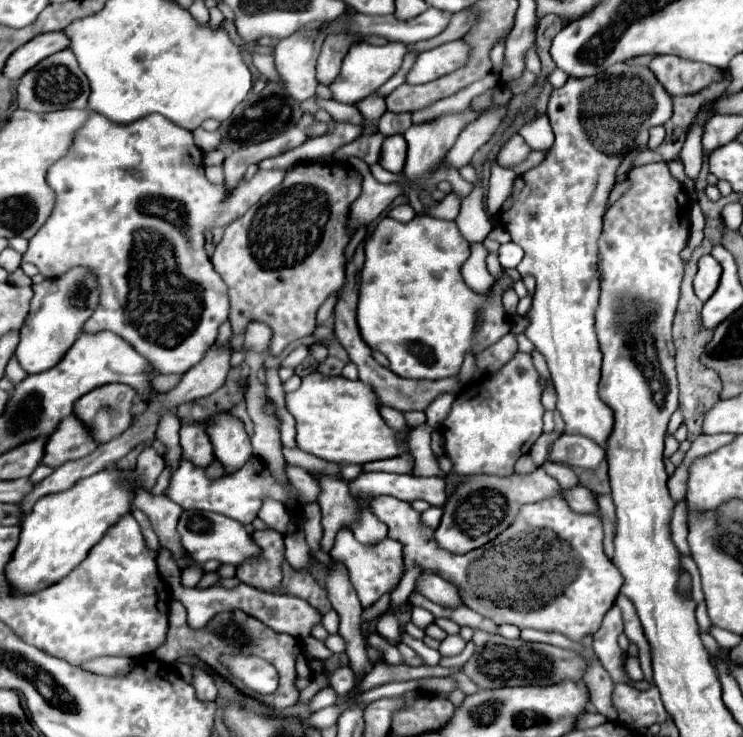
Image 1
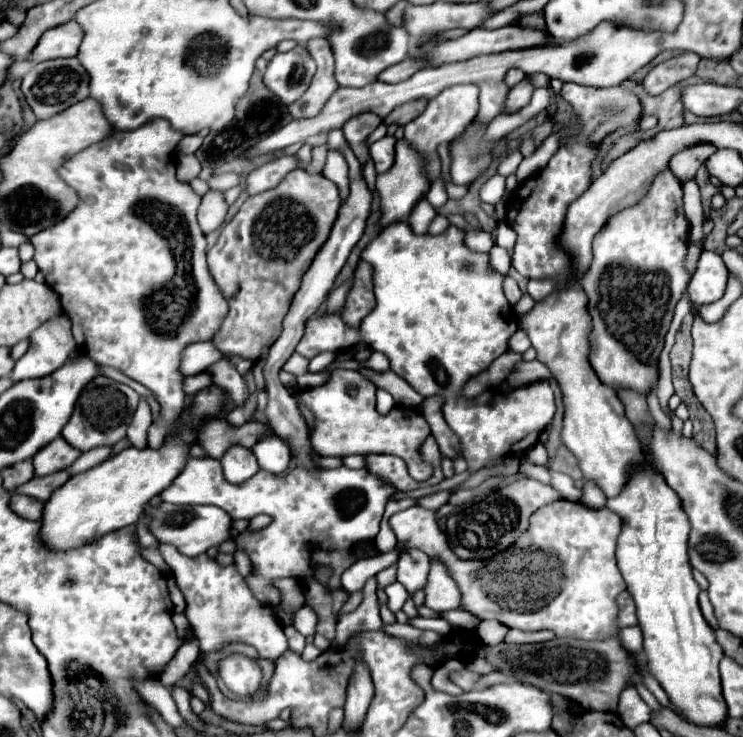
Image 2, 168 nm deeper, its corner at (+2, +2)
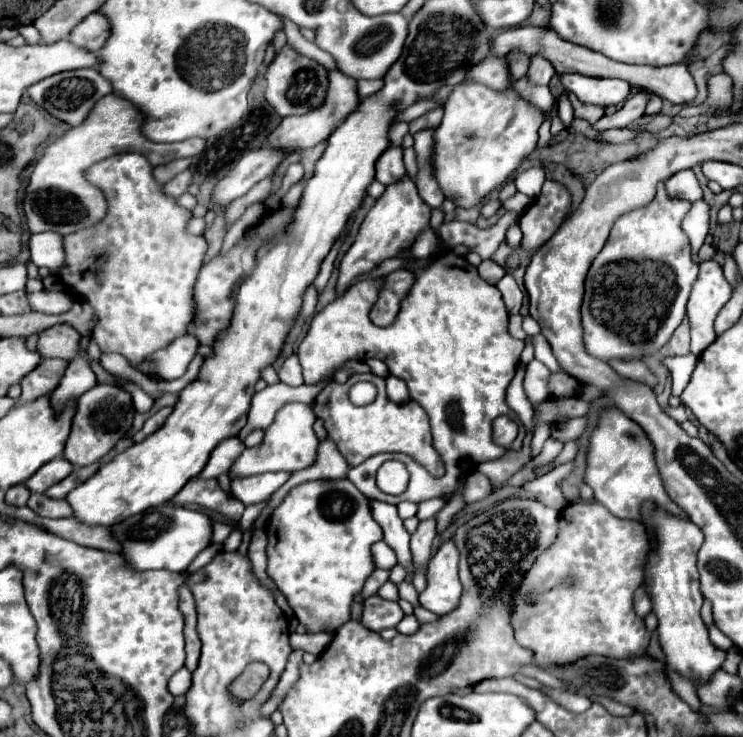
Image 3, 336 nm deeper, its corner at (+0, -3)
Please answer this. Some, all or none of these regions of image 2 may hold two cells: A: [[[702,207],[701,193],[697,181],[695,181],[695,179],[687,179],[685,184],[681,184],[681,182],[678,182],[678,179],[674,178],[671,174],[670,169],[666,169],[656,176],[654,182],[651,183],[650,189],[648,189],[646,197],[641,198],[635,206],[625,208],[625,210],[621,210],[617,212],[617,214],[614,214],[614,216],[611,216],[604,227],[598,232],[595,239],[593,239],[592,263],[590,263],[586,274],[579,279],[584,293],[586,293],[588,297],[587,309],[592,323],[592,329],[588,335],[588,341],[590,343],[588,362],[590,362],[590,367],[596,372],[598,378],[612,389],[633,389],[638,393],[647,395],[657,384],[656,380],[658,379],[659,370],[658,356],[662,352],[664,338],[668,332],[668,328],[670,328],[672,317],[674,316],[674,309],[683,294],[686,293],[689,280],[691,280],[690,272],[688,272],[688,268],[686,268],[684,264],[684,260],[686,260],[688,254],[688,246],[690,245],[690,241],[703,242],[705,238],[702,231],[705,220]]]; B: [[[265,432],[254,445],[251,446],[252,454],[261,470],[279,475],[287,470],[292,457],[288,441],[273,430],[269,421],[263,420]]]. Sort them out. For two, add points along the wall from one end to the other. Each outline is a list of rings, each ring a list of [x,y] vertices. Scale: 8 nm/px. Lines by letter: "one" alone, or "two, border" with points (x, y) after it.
A: two, border (683, 184), (683, 214), (691, 240)
B: one

